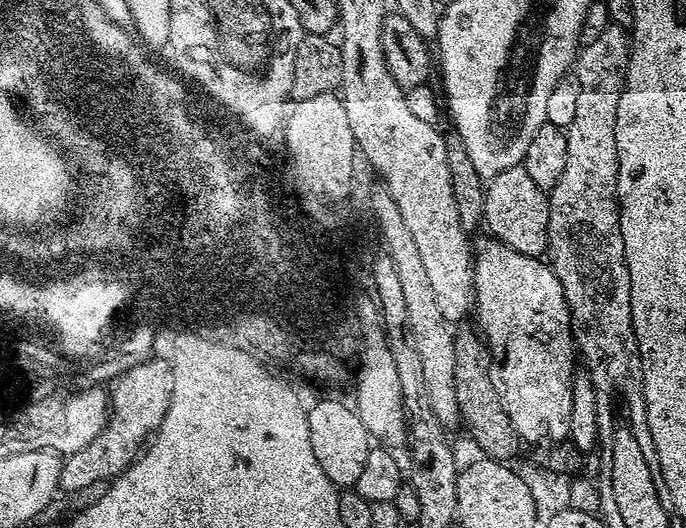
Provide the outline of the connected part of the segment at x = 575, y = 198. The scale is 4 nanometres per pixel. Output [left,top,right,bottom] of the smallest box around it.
[547,24,654,449]

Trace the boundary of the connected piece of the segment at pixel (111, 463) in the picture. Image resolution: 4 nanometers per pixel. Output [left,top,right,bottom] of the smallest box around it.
[60,358,174,494]

